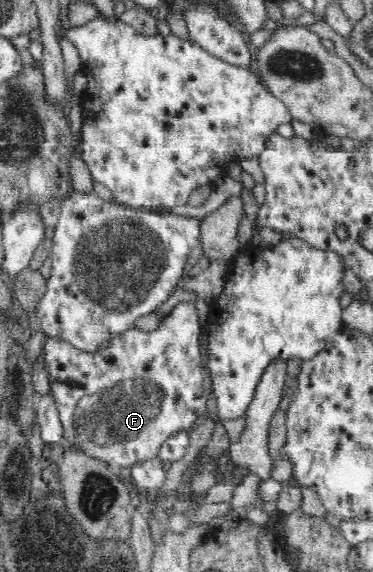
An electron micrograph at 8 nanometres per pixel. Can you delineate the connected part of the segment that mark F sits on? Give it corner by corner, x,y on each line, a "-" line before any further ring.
179,302
166,316
157,330
147,332
133,328
123,332
121,336
113,338
109,344
99,348
97,352
90,353
77,350
60,338
46,337
45,344
43,344
41,355
43,362
45,362
47,374
49,374
50,396
54,399
64,432
63,444
65,446
70,445
74,450
80,450
80,452
83,452
90,458
102,460
113,473
119,473
121,468
129,468
135,461
144,461
150,458
157,459
158,450
162,442
165,442
173,433
189,430
197,422
197,418
204,416
207,412
207,396
205,396
205,390
203,390
203,368
201,368
201,353
199,352
201,325
199,324
195,302

